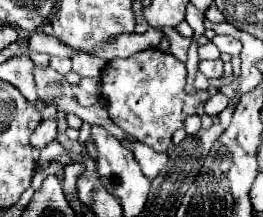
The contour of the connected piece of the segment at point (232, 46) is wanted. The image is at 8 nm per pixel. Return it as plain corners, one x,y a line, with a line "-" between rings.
216,35
212,39
212,43
220,49
220,53
224,57
234,57
242,51
242,43
236,39
236,37
230,37
230,35

